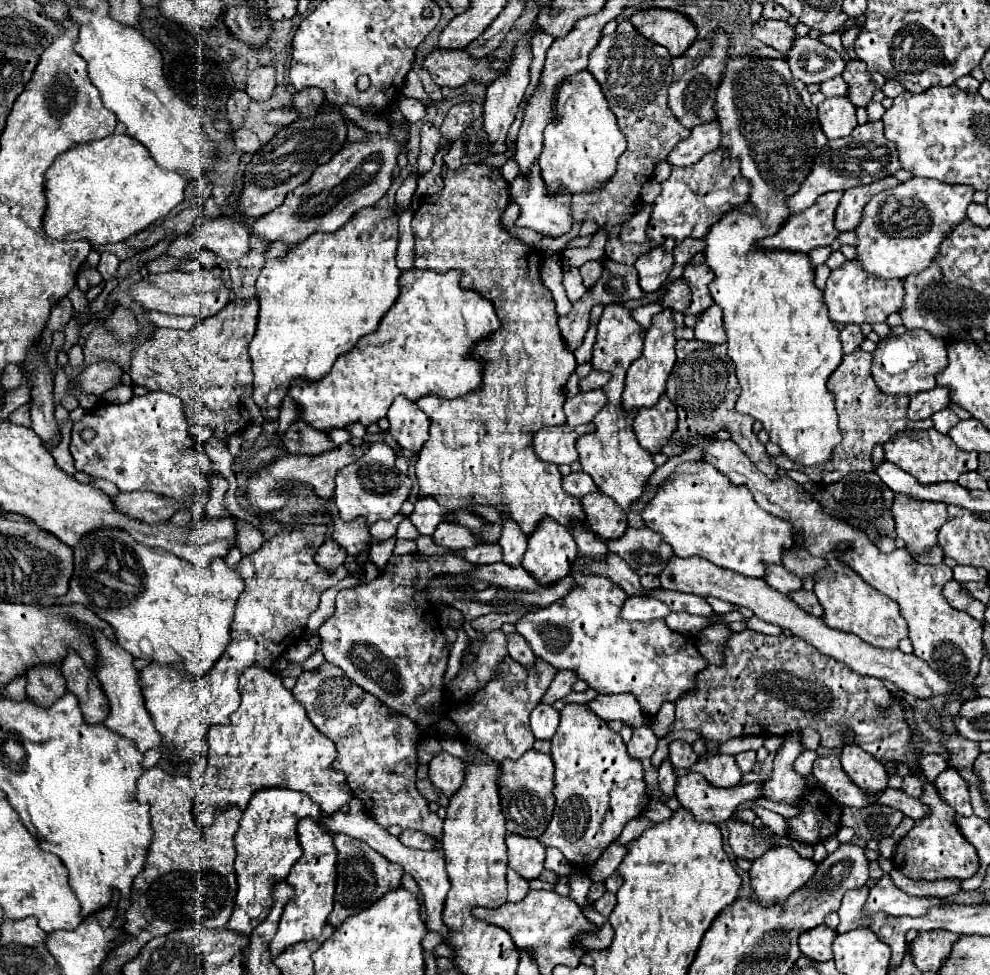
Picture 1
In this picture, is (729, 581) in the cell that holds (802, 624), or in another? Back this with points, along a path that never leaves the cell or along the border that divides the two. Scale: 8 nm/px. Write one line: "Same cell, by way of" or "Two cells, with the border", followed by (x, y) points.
Same cell, by way of (765, 602)

